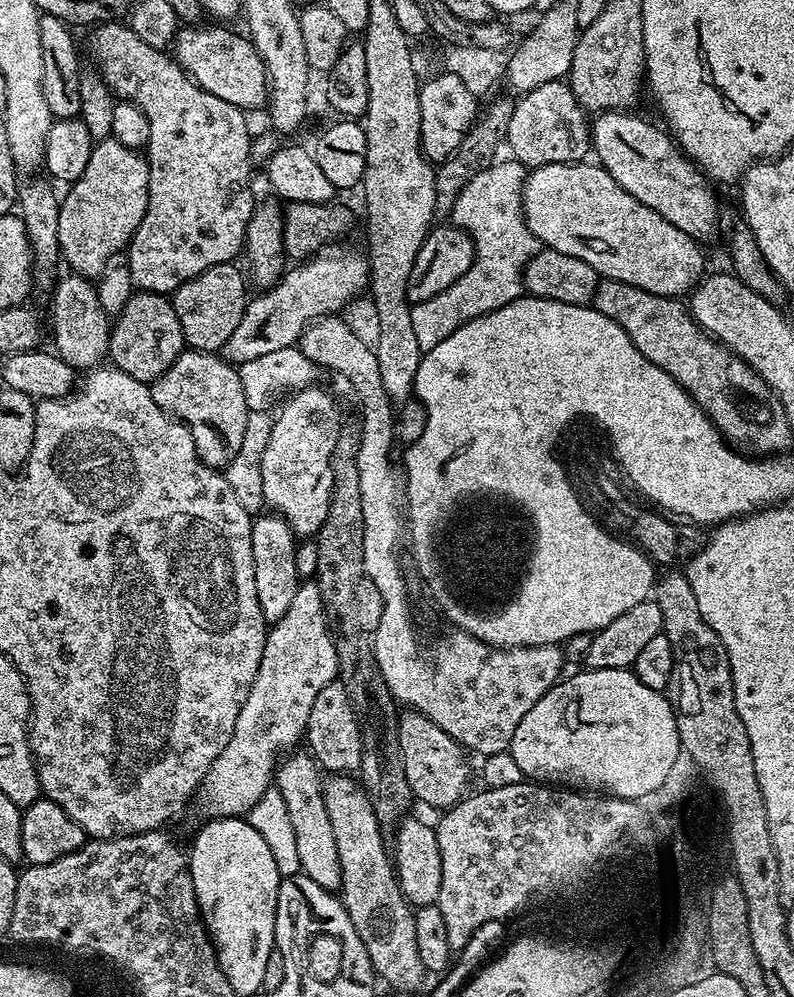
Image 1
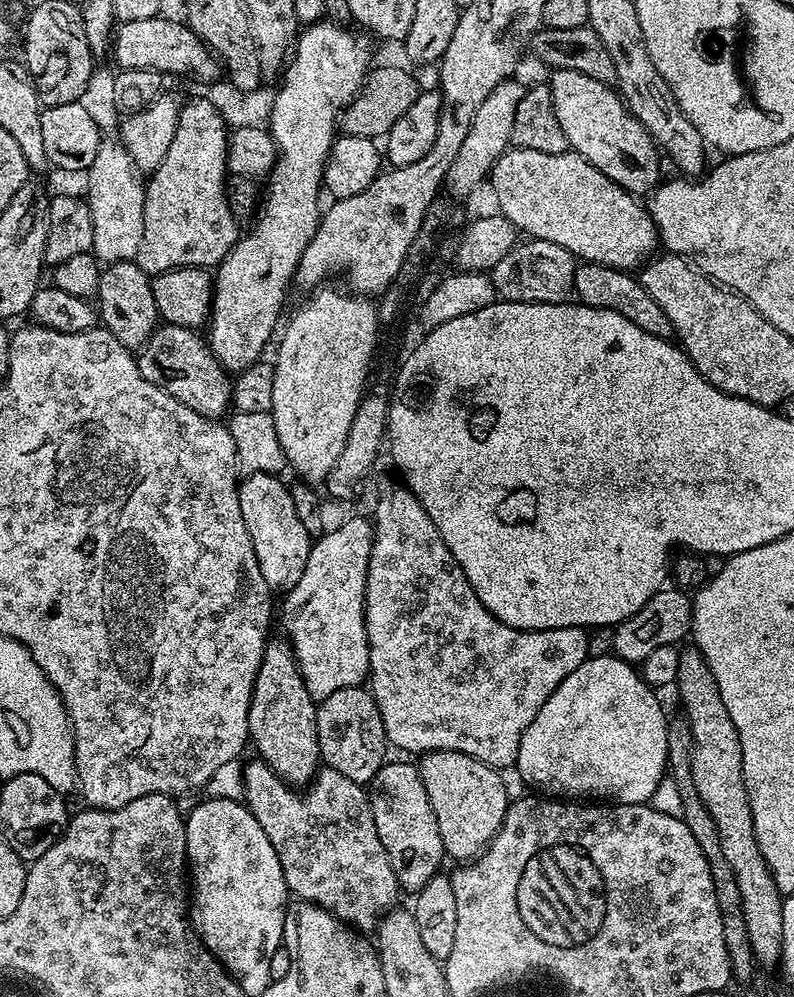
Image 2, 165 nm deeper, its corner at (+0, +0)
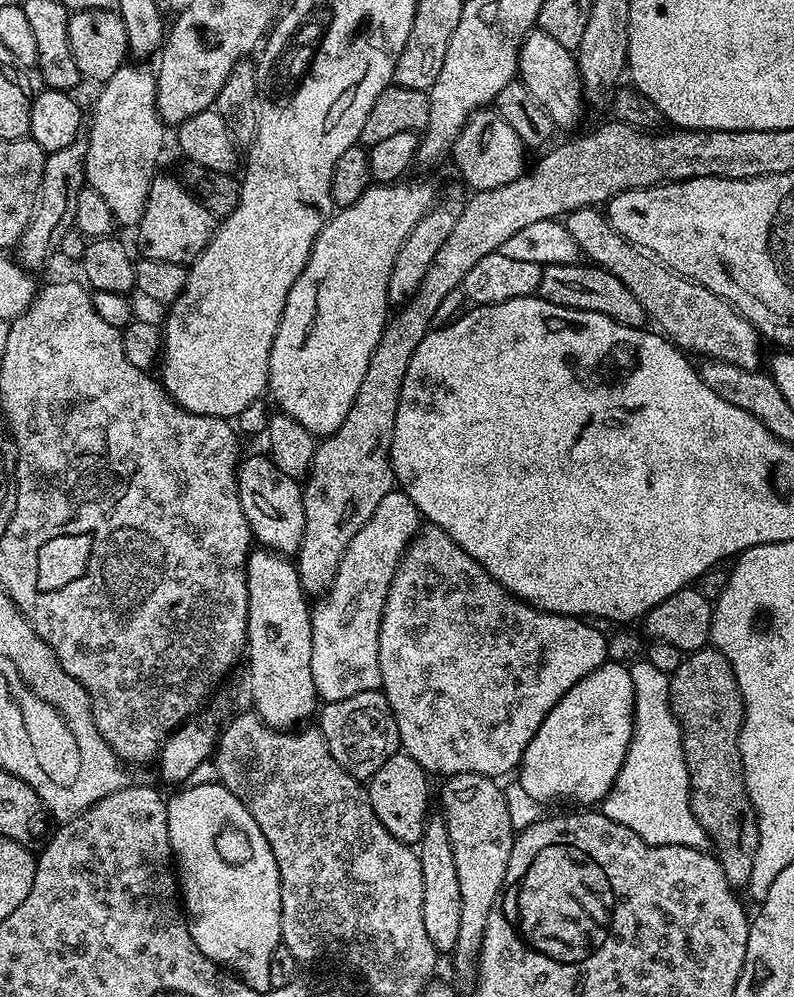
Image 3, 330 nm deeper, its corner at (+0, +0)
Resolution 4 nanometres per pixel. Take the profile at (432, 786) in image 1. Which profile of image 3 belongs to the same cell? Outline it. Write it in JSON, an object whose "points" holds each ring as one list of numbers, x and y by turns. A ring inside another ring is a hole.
{"points":[[463,772,447,777,441,784,444,784,440,788,440,804,444,807,442,819,450,834,454,866,458,866,458,887,462,894,462,930,458,930,454,953,456,972,471,977,478,967,490,910,504,885,514,830,506,810,504,788,496,785,499,783,493,777]]}

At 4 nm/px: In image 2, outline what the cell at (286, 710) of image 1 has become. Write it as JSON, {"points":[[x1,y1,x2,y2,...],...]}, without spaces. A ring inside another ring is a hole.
{"points":[[352,516,337,528,329,527,313,543,302,578,287,589,284,609,278,612,278,624,280,620,283,635,296,653,306,690,317,702,330,698,334,690,363,685,370,676,364,595,373,533,373,521,364,516]]}

